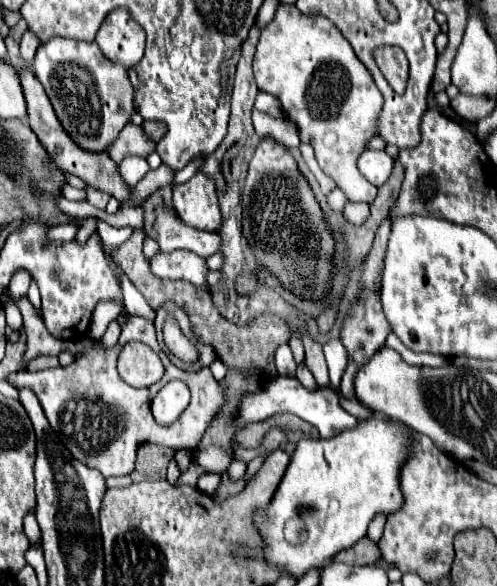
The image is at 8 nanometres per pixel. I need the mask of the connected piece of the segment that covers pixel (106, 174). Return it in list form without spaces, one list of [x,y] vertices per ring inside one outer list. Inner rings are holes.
[[[20,71],[20,81],[22,81],[22,87],[24,87],[24,97],[26,97],[26,103],[28,103],[28,123],[32,127],[32,131],[40,137],[40,143],[46,147],[46,151],[50,153],[50,157],[54,159],[54,163],[66,171],[66,173],[72,173],[72,175],[78,175],[80,179],[84,179],[90,187],[96,187],[112,197],[116,197],[120,203],[126,203],[132,199],[132,187],[128,187],[124,183],[124,179],[120,177],[120,173],[116,171],[116,163],[106,155],[106,153],[92,153],[92,151],[86,151],[82,147],[78,147],[68,135],[66,131],[62,129],[56,113],[54,113],[54,107],[50,105],[50,99],[48,95],[44,93],[44,87],[40,85],[40,81],[34,77],[34,73],[30,71]]]

